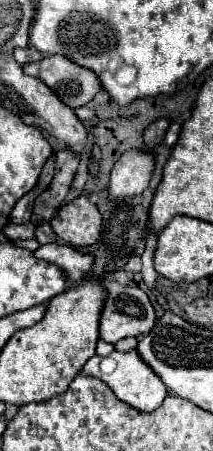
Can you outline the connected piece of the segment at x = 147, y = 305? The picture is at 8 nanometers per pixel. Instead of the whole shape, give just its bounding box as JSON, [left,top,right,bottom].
[100,281,156,343]

